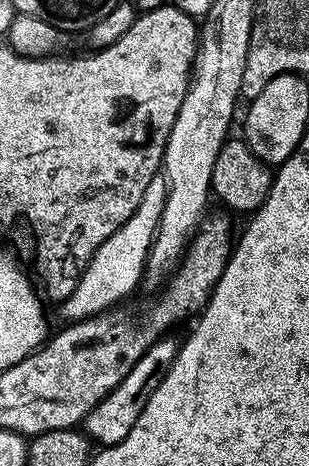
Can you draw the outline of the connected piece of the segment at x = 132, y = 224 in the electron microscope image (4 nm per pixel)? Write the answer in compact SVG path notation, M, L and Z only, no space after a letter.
M158 173L151 185L147 185L147 193L143 193L143 201L139 209L122 227L118 229L103 245L99 245L97 252L89 260L88 267L81 272L81 279L77 282L75 293L60 304L59 311L65 321L90 319L92 315L116 308L116 303L124 295L129 295L136 289L137 283L142 282L143 272L146 269L149 250L152 249L154 235L161 220L161 210L165 204L165 177Z

